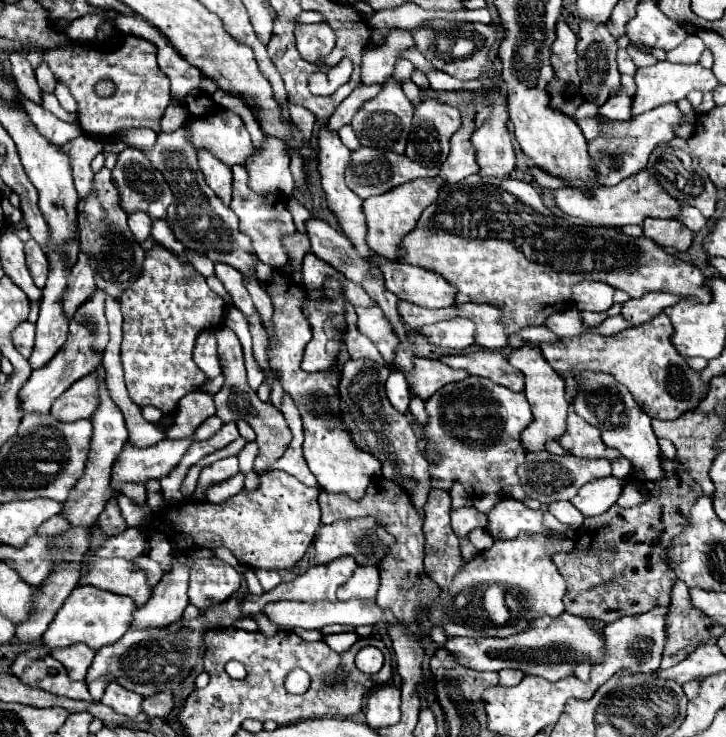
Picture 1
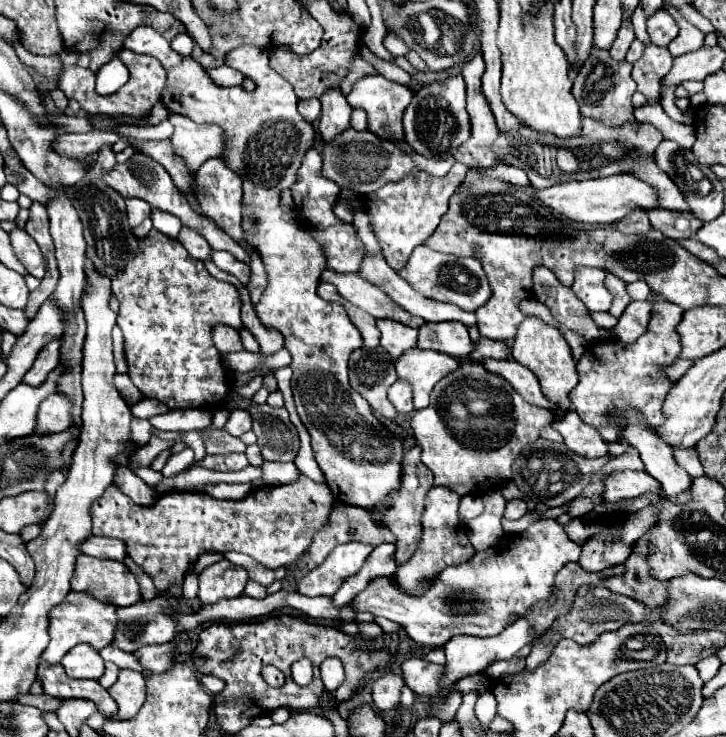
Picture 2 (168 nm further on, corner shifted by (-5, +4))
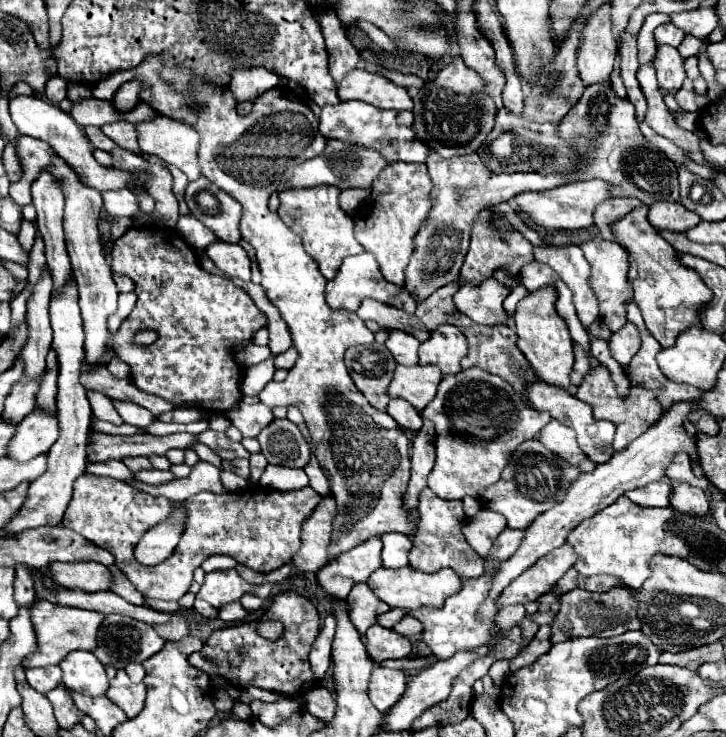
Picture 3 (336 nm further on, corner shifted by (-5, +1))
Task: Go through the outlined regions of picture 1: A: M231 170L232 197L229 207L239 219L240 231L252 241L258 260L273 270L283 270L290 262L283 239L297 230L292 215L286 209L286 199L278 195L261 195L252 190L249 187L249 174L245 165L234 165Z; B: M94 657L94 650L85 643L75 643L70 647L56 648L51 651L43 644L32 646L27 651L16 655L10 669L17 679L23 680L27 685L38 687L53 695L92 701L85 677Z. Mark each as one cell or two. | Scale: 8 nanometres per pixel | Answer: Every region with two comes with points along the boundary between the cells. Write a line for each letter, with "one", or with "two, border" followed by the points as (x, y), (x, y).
A: one
B: two, border (50, 651), (73, 680), (84, 680)

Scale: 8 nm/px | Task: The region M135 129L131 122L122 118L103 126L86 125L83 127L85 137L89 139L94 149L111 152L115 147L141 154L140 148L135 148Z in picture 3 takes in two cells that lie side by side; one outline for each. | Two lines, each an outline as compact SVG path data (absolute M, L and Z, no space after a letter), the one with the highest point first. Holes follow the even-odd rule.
M124 118L100 126L100 130L111 138L117 147L141 154L140 148L135 148L135 129L136 126Z
M86 125L83 127L83 130L85 137L89 139L89 142L94 149L110 153L115 149L115 147L117 147L117 144L100 130L100 127L95 125Z

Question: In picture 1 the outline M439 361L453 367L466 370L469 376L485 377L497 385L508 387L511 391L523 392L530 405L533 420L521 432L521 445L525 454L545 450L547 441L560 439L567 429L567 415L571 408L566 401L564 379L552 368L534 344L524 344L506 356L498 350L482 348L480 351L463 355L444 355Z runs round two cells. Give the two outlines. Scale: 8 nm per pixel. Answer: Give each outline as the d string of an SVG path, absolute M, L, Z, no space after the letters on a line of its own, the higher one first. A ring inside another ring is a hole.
M524 344L507 356L512 367L521 371L525 379L523 395L530 405L533 420L521 432L521 445L525 454L545 450L547 441L560 439L567 429L567 415L571 408L566 401L566 385L564 379L552 368L534 344Z
M482 348L466 355L444 355L439 357L439 361L453 369L466 370L469 376L490 379L497 385L508 387L511 391L523 392L525 387L521 371L512 367L507 356L498 350Z

